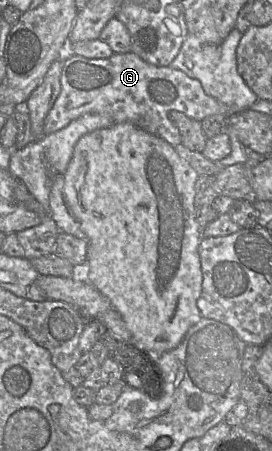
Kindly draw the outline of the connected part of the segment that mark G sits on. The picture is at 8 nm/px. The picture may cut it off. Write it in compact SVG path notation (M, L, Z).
M67 52L61 60L60 93L44 120L45 135L61 130L84 114L92 113L109 117L114 124L130 122L174 147L182 144L182 138L179 129L169 118L170 111L182 112L187 117L201 122L213 115L229 117L235 114L231 108L207 95L197 79L190 78L170 66L158 67L149 64L133 52L116 53L105 59L89 59Z

